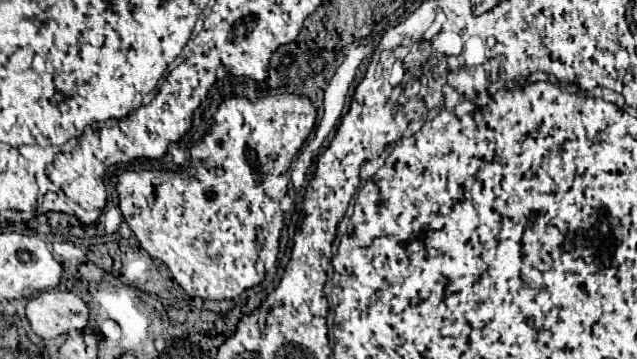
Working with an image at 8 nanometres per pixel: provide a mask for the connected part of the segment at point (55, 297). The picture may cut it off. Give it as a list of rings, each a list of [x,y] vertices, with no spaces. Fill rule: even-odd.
[[[41,292],[27,302],[27,320],[37,336],[55,338],[83,330],[89,308],[75,292]]]

